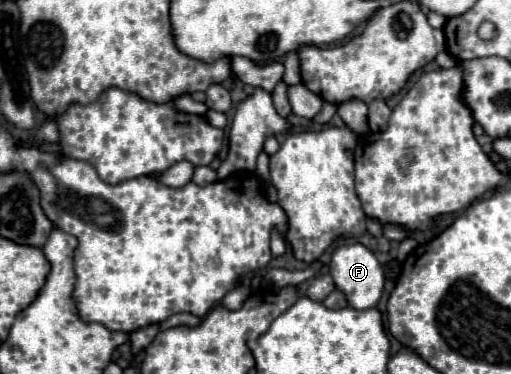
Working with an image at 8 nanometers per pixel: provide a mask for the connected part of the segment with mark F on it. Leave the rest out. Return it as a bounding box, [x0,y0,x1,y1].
[329,243,385,309]

